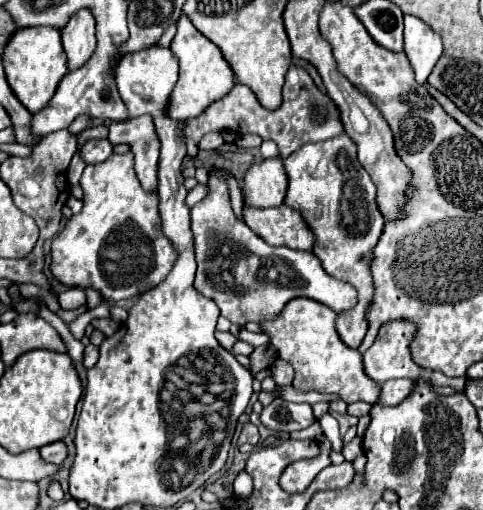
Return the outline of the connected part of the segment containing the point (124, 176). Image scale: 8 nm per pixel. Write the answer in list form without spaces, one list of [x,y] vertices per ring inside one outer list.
[[[112,154],[106,162],[96,166],[86,166],[80,178],[84,188],[84,208],[66,220],[60,234],[52,240],[52,276],[66,286],[74,286],[80,290],[94,288],[108,300],[124,300],[136,298],[152,288],[156,288],[172,270],[178,250],[172,248],[170,240],[162,232],[162,220],[158,212],[158,192],[146,192],[136,178],[134,156],[128,154]]]

